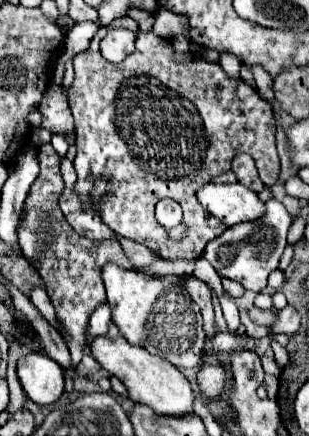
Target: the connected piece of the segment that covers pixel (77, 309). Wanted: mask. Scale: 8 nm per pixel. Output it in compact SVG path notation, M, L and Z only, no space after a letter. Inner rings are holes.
M43 144L37 150L37 158L39 158L41 172L27 194L23 218L17 226L17 236L25 258L35 266L35 270L45 280L47 294L57 312L57 320L63 324L63 330L65 330L63 338L69 346L71 360L73 360L73 368L65 370L65 392L69 394L73 392L71 376L75 372L75 366L81 362L81 356L87 346L85 332L87 332L89 316L101 302L105 302L105 286L101 280L101 270L107 262L115 262L117 266L123 266L123 268L131 268L131 262L127 260L117 240L101 240L101 242L89 240L85 236L79 236L69 226L69 222L65 220L57 204L63 192L63 180L59 172L61 156L53 150L51 144Z

